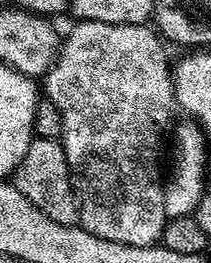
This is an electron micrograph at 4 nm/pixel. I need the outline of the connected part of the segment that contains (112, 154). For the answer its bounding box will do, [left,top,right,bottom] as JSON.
[43,20,175,246]

